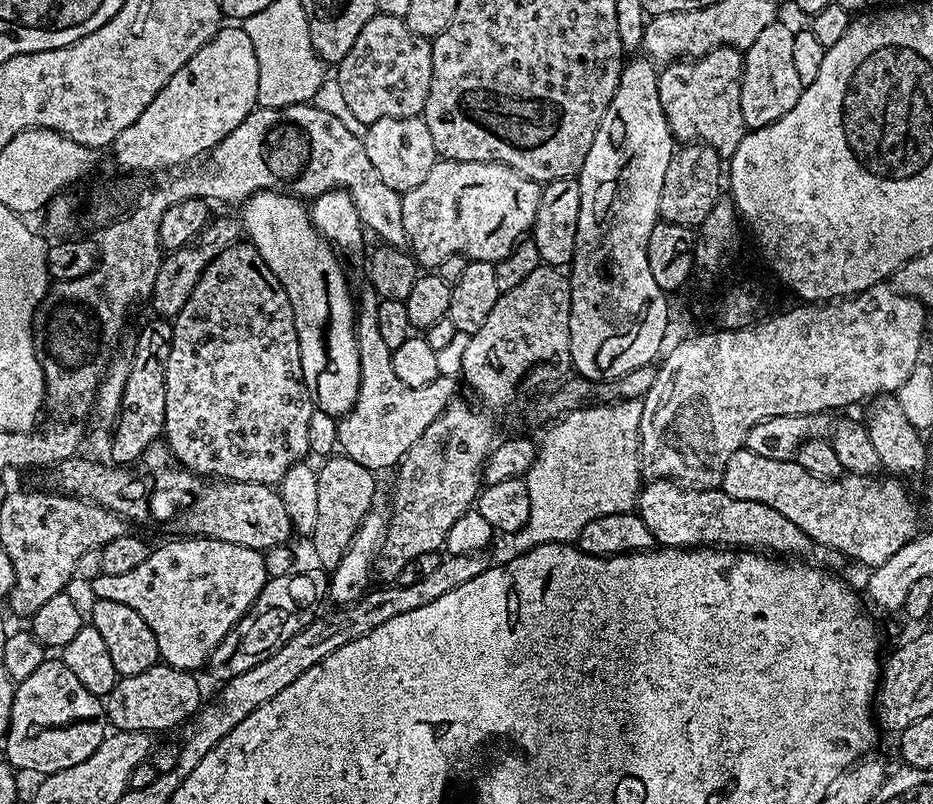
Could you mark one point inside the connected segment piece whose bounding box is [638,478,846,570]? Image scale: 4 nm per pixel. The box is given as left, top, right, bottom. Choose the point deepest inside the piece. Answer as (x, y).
(677, 517)

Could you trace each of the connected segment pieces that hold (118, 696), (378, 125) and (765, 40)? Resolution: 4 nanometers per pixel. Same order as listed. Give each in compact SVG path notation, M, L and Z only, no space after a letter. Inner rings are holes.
M163 662L141 674L121 677L106 698L106 715L109 723L119 731L155 732L172 728L189 720L199 711L200 686L192 672L170 667Z
M420 116L382 118L368 125L368 133L362 139L378 178L382 178L390 190L401 194L414 190L414 186L422 186L422 182L426 182L426 174L430 174L438 159L434 138L430 138L430 130Z
M783 22L766 26L758 39L743 53L744 73L742 74L742 118L745 129L770 126L782 118L798 102L802 85L794 67L794 38L796 32L788 29Z

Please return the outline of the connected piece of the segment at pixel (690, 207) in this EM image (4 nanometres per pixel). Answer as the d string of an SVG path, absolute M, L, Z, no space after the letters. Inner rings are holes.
M681 143L672 153L670 166L666 166L666 178L662 178L662 198L658 198L660 220L695 229L722 199L720 184L722 188L722 157L705 144Z

